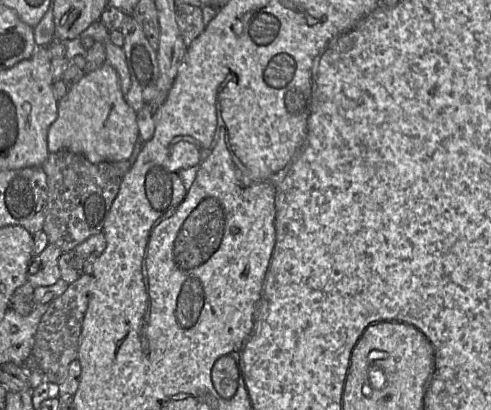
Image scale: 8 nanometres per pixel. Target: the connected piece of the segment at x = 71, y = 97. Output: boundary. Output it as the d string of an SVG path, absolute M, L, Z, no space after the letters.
M105 62L98 69L86 73L78 83L69 88L67 95L59 100L58 117L49 127L47 143L51 153L68 150L85 156L92 163L100 163L129 160L138 138L137 112L128 104L122 93L117 71Z

